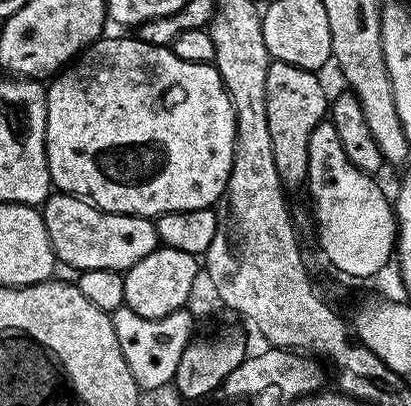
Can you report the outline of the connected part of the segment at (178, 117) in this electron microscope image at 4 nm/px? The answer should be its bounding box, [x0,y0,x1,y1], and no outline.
[44,35,236,219]

